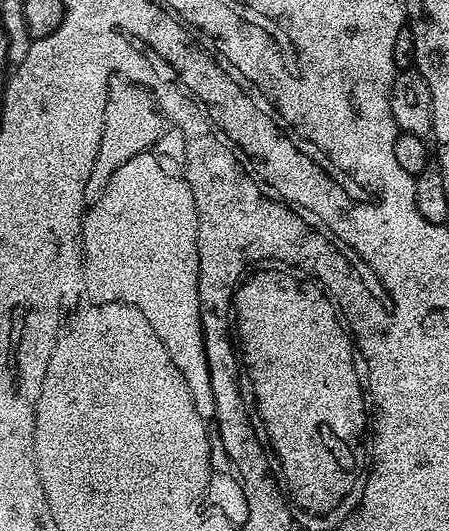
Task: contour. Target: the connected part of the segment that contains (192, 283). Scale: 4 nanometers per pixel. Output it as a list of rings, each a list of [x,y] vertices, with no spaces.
[[[147,150],[139,153],[135,157],[131,157],[131,161],[123,161],[123,165],[119,165],[119,169],[115,169],[115,173],[111,173],[111,177],[107,181],[107,185],[103,189],[100,197],[92,200],[88,204],[79,228],[79,249],[85,258],[81,266],[83,295],[84,298],[89,298],[88,302],[93,305],[99,303],[126,303],[135,309],[139,309],[139,313],[143,313],[143,317],[147,317],[147,321],[151,321],[151,329],[155,329],[159,341],[163,341],[163,345],[167,345],[167,349],[171,353],[171,361],[175,361],[175,369],[179,369],[179,373],[183,373],[183,381],[187,381],[187,389],[191,389],[191,401],[195,401],[195,413],[199,413],[199,417],[209,421],[212,420],[213,414],[218,414],[219,409],[215,405],[215,397],[218,392],[213,388],[215,373],[207,365],[205,334],[203,333],[203,325],[201,324],[201,306],[199,305],[197,197],[191,193],[191,185],[189,184],[188,178],[181,176],[180,179],[179,176],[172,175],[160,162],[165,164],[152,150]]]

